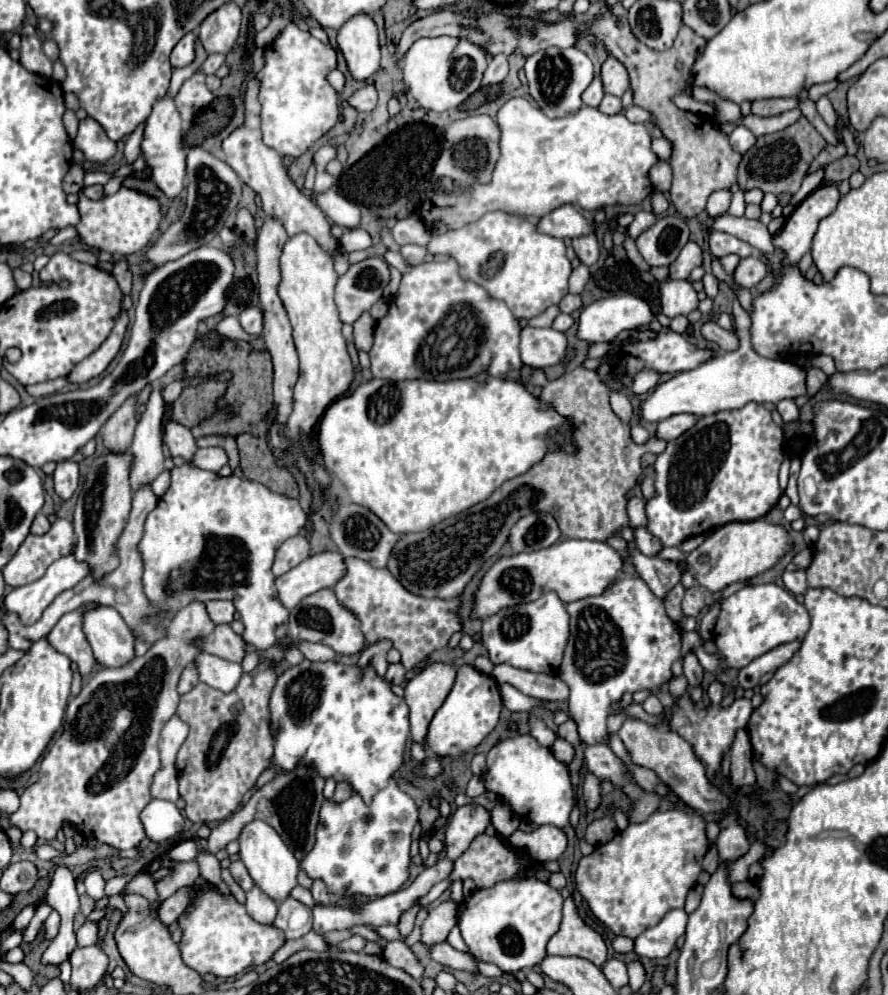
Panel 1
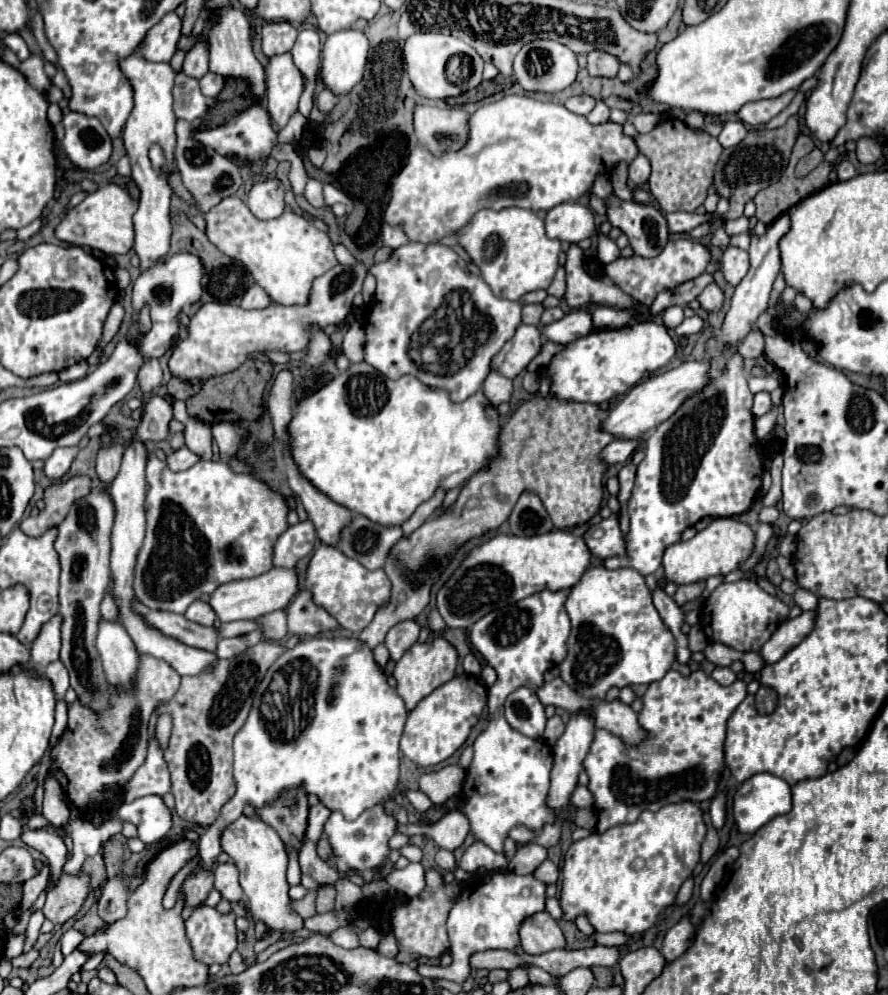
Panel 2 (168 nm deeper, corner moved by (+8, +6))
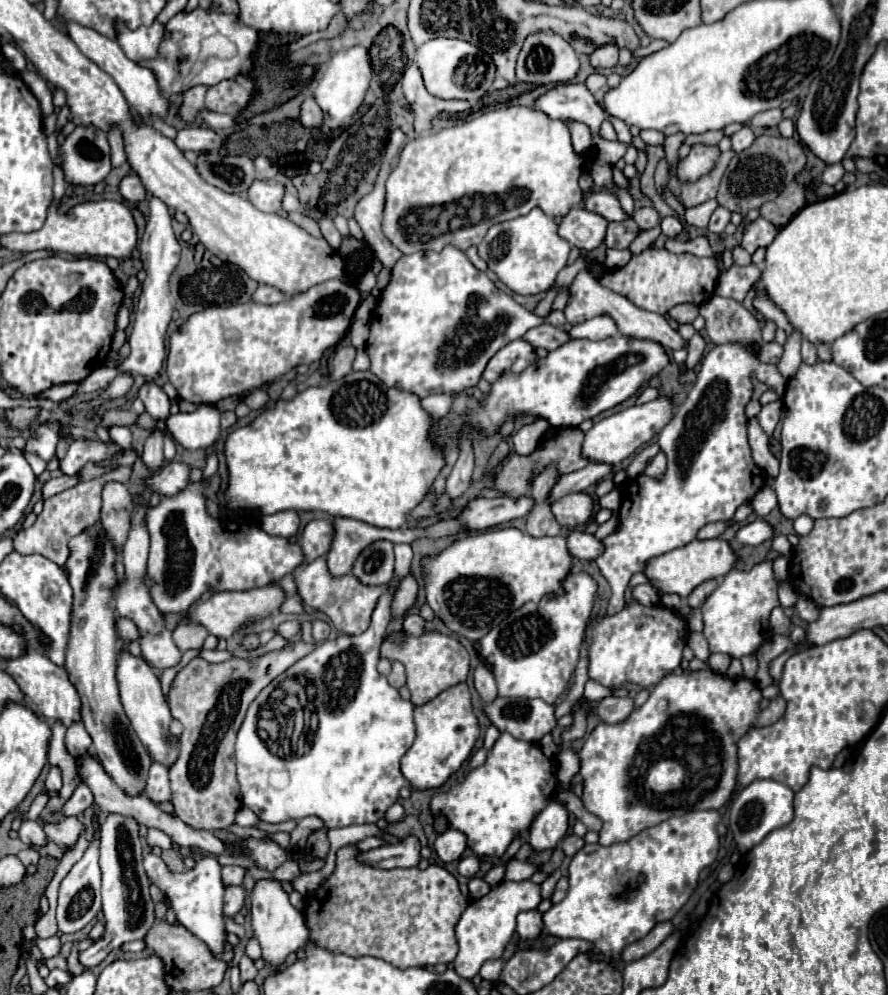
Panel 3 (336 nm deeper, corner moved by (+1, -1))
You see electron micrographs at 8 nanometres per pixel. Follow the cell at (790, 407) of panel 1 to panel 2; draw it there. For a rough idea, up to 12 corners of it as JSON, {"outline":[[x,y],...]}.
{"outline":[[769,392],[753,396],[753,416],[759,418],[771,408]]}

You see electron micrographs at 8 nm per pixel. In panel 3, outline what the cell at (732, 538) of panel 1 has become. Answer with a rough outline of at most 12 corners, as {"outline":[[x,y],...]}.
{"outline":[[694,539],[656,559],[646,575],[662,593],[688,597],[724,577],[738,555],[728,541]]}

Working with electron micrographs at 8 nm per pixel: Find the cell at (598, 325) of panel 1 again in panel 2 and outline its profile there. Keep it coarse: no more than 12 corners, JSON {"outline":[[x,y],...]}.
{"outline":[[573,310],[539,326],[557,344],[573,342],[593,330],[591,312]]}

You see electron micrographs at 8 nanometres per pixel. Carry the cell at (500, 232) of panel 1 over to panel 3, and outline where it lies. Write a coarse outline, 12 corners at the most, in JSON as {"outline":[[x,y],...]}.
{"outline":[[542,209],[492,225],[478,255],[512,293],[544,293],[570,243]]}

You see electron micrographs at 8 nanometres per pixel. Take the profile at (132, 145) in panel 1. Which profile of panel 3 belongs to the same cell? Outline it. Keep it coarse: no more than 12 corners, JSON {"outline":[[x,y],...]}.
{"outline":[[136,173],[126,175],[120,193],[130,203],[140,203],[146,189]]}

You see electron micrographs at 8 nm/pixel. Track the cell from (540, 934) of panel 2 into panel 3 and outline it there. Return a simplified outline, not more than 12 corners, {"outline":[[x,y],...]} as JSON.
{"outline":[[520,913],[516,933],[524,943],[542,937],[542,913]]}

